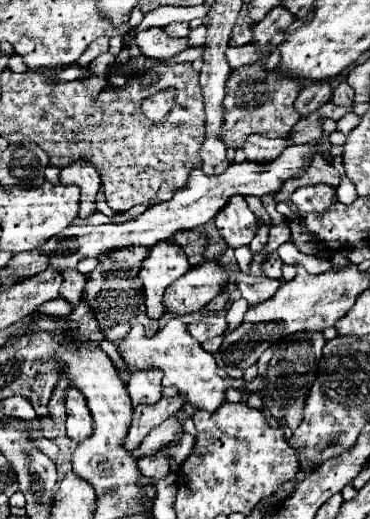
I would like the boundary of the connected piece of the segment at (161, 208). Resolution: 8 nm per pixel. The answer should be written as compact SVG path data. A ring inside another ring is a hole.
M310 144L288 146L282 152L282 156L264 164L264 168L262 168L262 164L252 164L252 162L232 164L220 176L214 176L214 178L204 176L204 172L200 168L192 170L186 188L180 188L172 200L148 208L136 220L130 220L124 224L104 224L104 226L70 226L70 228L66 228L66 238L50 238L44 244L44 250L50 256L50 268L58 270L58 272L64 268L76 268L76 264L88 256L96 258L114 248L124 248L130 244L140 244L140 246L150 248L150 246L170 238L174 232L194 230L194 228L206 224L208 220L212 220L226 206L226 200L230 200L230 196L262 198L262 196L278 190L288 178L296 176L302 170L302 166L312 160L312 154L308 154L308 152L314 148L316 146L310 146Z

